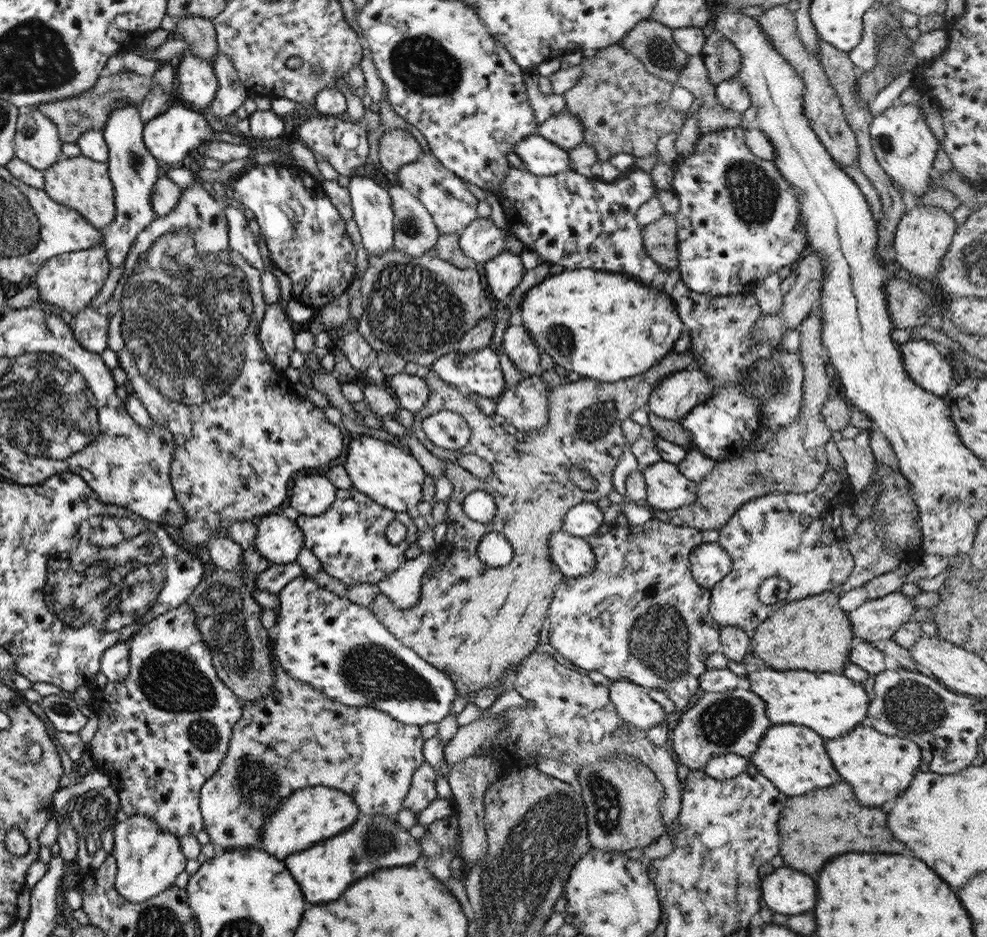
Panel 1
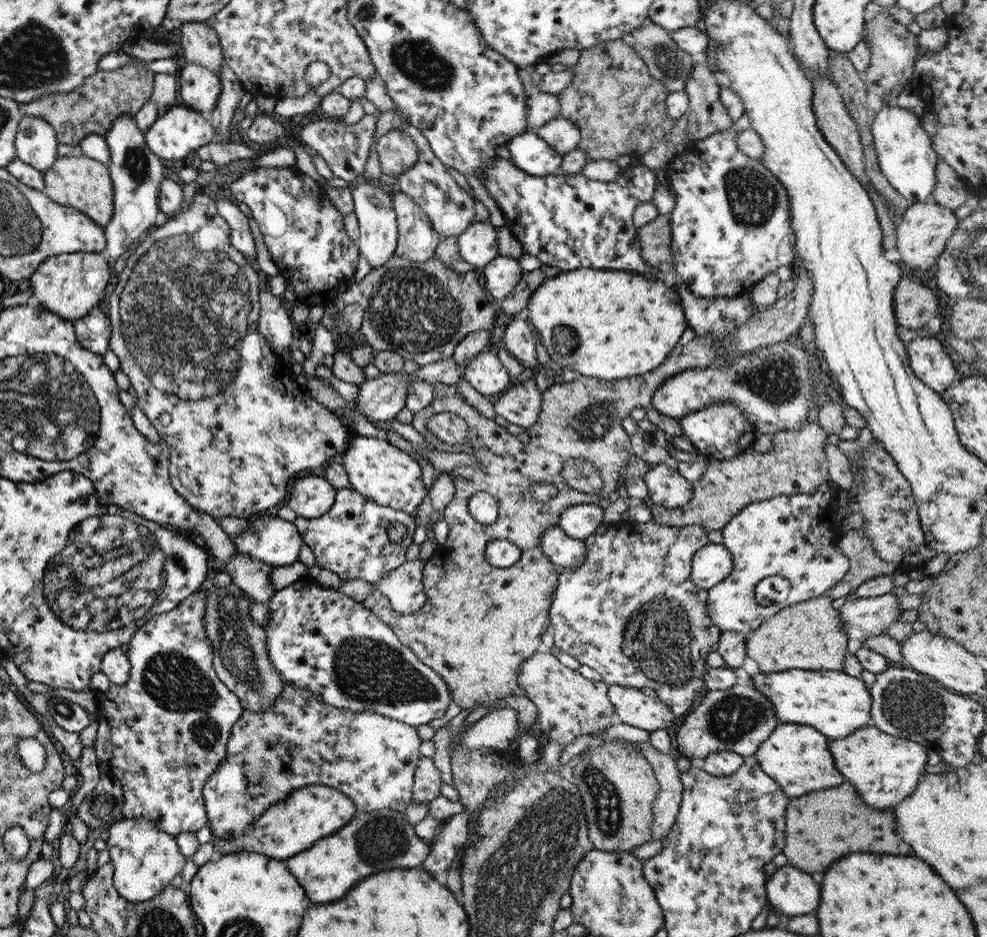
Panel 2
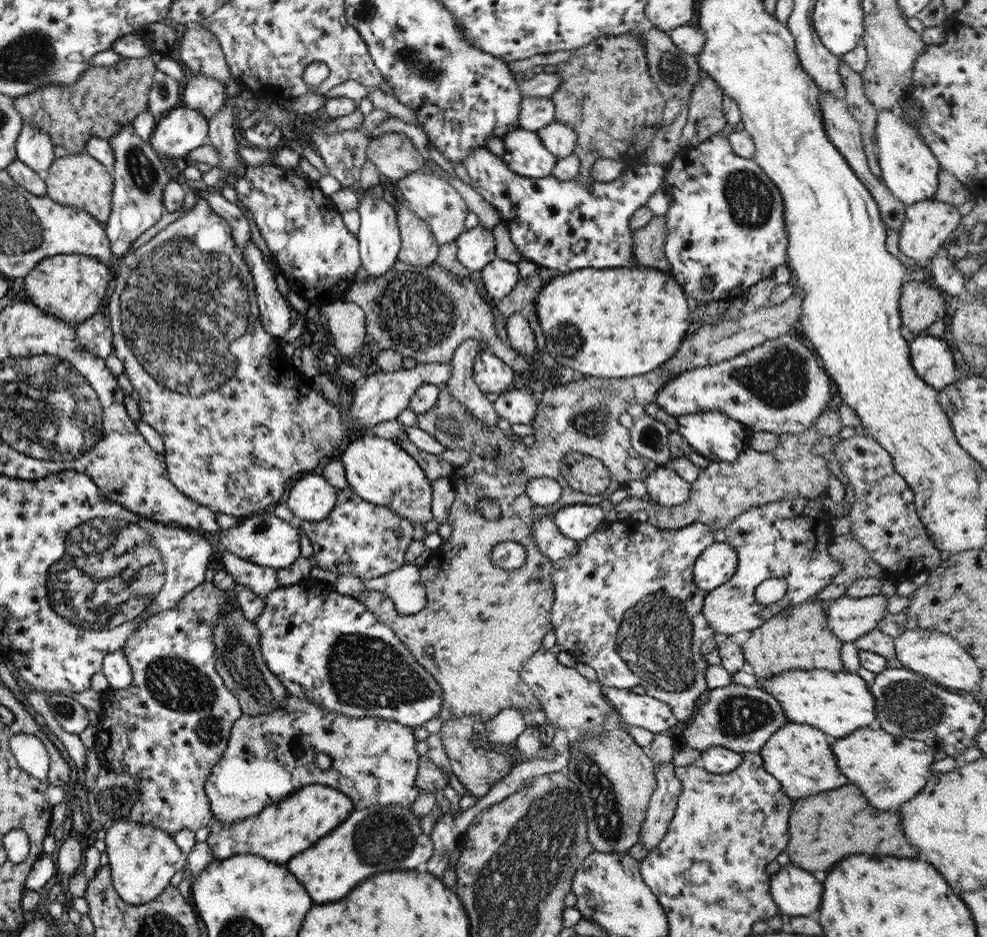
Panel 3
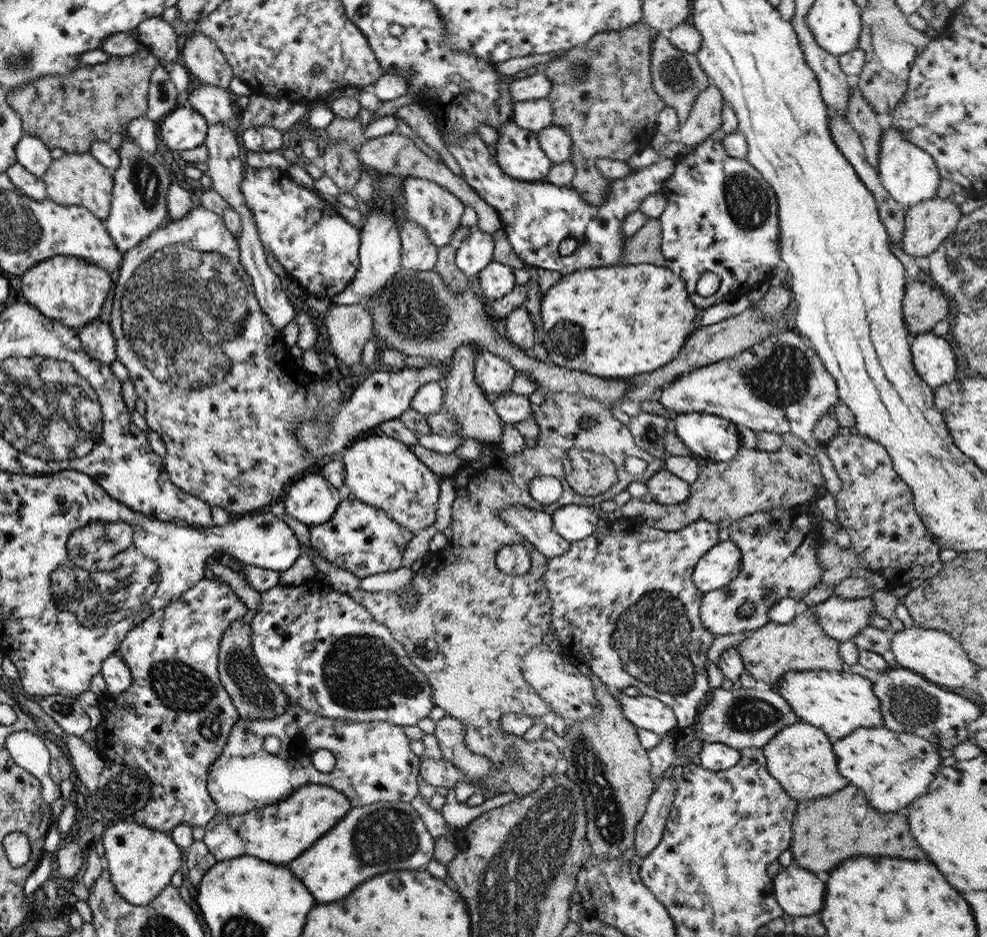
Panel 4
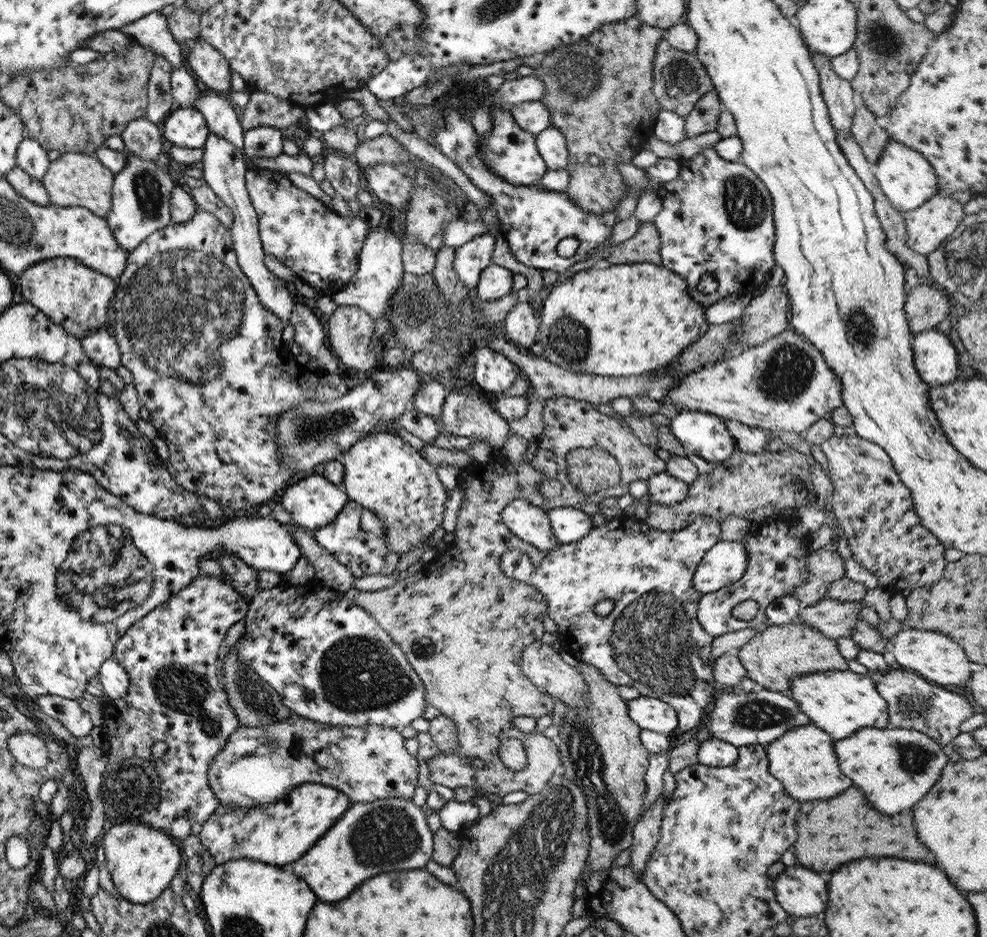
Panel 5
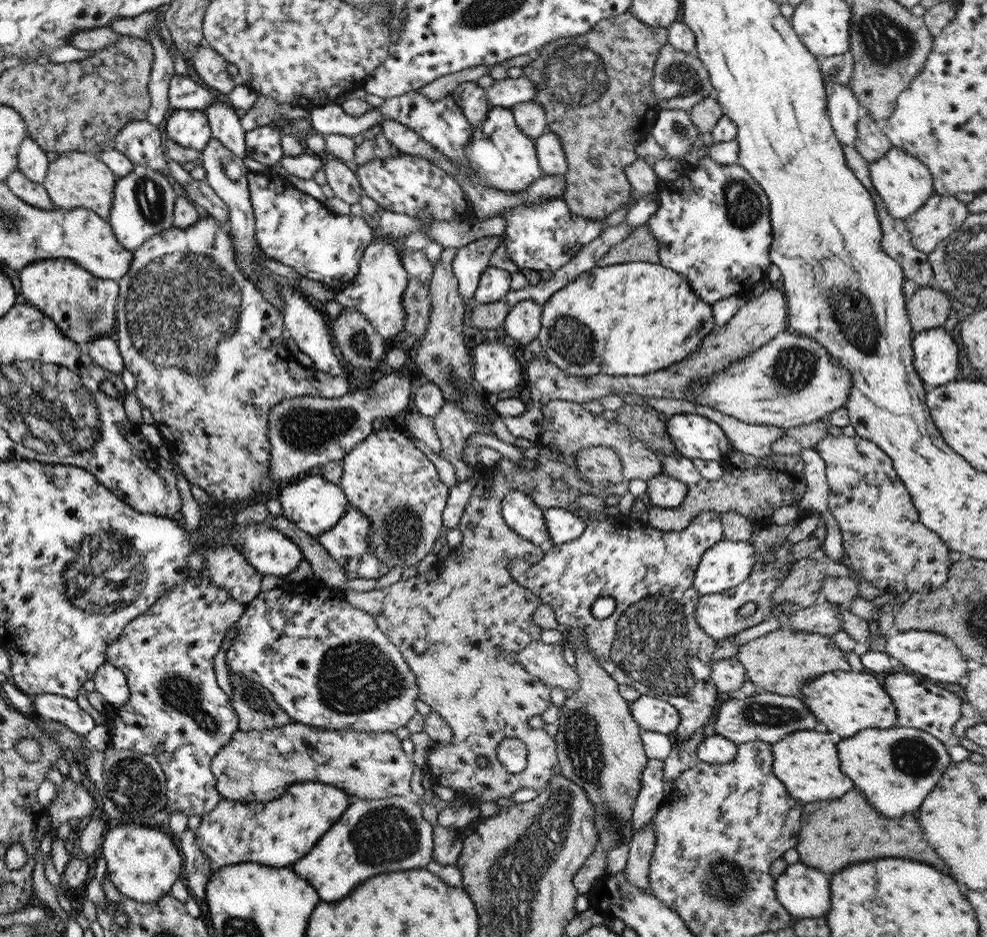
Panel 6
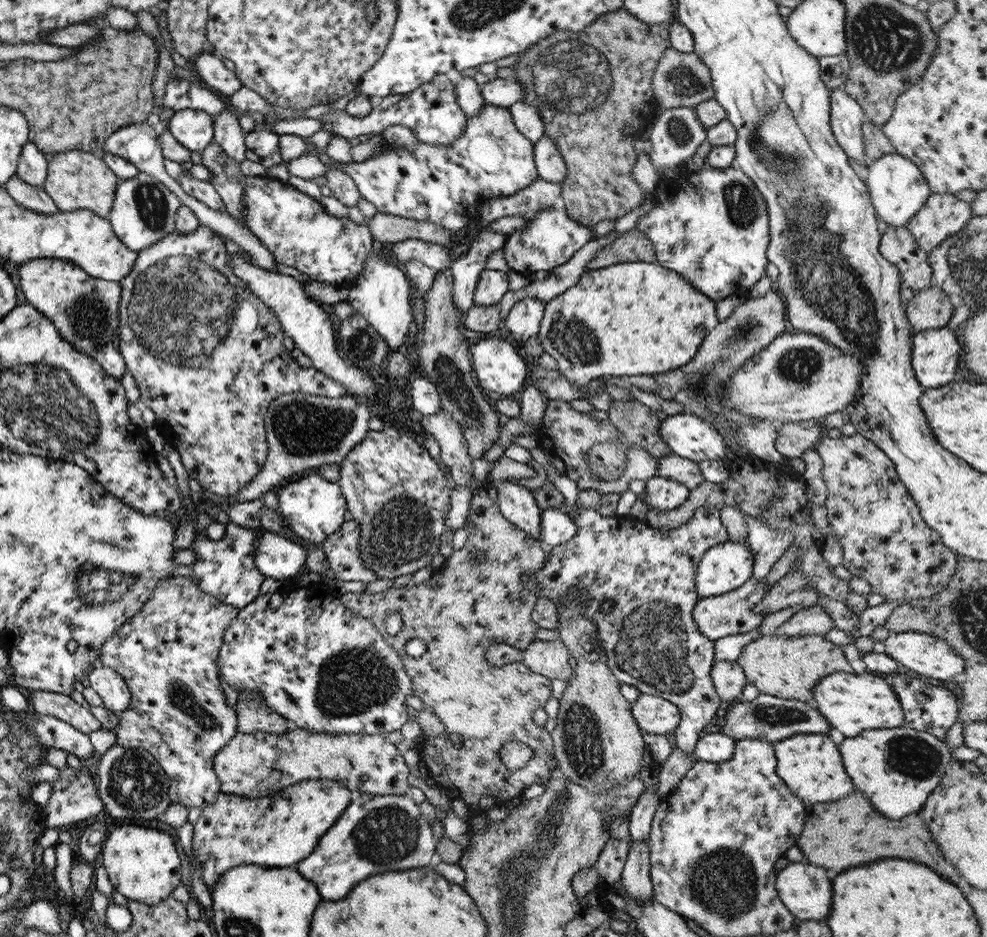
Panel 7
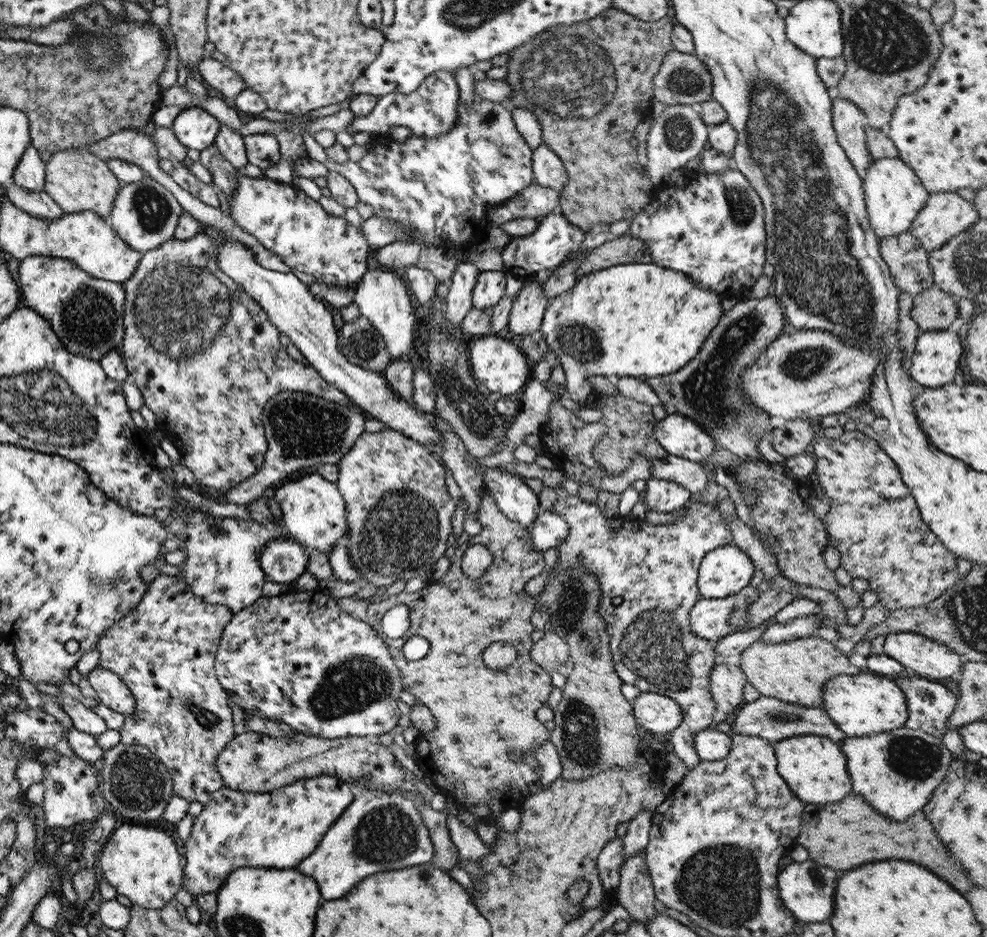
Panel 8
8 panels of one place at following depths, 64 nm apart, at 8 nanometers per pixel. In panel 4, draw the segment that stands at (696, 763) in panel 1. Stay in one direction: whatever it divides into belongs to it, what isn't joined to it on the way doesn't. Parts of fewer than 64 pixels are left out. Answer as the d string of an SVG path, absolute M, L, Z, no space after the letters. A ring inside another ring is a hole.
M723 685L712 689L705 708L698 712L693 723L693 736L703 742L718 742L739 752L763 747L779 730L799 722L789 705L771 688L763 686L745 689L739 685Z

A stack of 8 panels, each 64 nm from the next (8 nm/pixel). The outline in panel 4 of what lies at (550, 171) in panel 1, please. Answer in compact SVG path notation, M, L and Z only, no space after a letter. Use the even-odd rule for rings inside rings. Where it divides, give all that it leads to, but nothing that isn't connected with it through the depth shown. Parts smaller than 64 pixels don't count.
M511 118L497 130L496 149L487 148L501 170L520 181L541 181L552 167L540 149L536 133L519 128Z

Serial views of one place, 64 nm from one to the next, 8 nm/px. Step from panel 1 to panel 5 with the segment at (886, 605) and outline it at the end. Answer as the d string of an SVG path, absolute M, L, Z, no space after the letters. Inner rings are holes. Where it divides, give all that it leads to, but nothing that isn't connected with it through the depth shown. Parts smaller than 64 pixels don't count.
M825 596L815 604L805 607L793 620L817 629L827 638L849 637L852 628L859 622L862 601L838 601Z

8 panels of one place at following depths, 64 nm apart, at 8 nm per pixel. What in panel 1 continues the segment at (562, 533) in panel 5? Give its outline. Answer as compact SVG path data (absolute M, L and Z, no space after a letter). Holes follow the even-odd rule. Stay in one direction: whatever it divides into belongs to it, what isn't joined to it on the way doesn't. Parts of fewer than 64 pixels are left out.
M584 502L567 509L561 531L574 537L585 538L601 526L603 513L596 503Z

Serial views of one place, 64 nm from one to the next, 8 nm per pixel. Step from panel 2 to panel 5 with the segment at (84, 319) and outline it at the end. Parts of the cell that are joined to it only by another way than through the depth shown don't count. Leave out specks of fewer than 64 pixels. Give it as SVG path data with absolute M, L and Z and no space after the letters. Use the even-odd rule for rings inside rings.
M97 328L87 332L80 340L83 352L98 365L115 370L120 365L120 354L117 342L107 328Z

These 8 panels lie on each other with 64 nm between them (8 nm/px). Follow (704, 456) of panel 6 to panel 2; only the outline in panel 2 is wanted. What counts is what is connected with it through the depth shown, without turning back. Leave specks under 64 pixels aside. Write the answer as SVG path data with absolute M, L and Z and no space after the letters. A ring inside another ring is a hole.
M717 402L705 408L683 416L679 420L683 436L695 447L696 453L705 456L709 461L726 461L735 458L750 448L755 438L755 428L747 422L741 410L734 404Z

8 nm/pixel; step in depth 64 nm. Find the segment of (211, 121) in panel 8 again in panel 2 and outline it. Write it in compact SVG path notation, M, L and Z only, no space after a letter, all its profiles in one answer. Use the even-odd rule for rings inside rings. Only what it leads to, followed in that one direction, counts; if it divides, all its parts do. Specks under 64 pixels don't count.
M170 107L163 110L157 118L144 130L144 141L147 148L163 160L181 160L191 150L214 141L214 128L209 124L207 117L188 107Z

